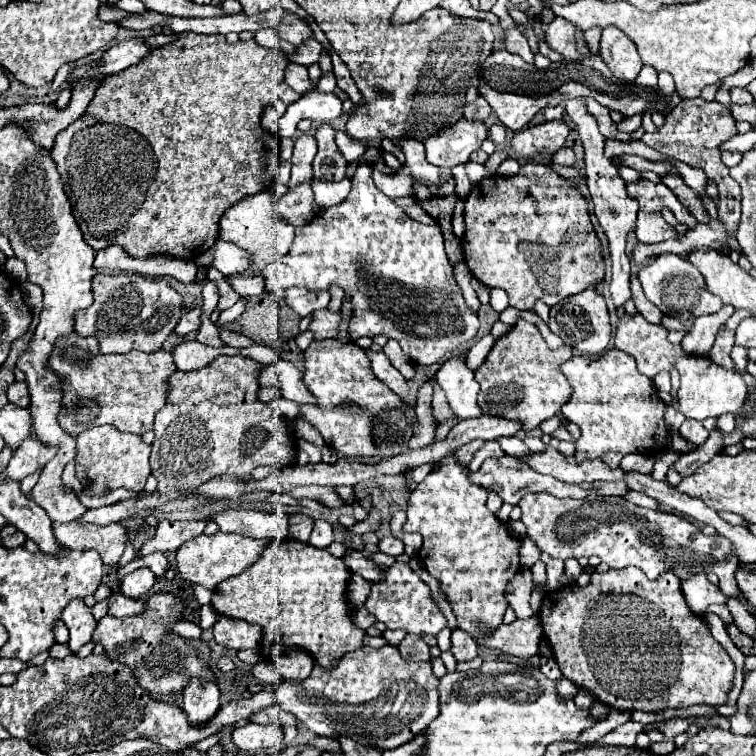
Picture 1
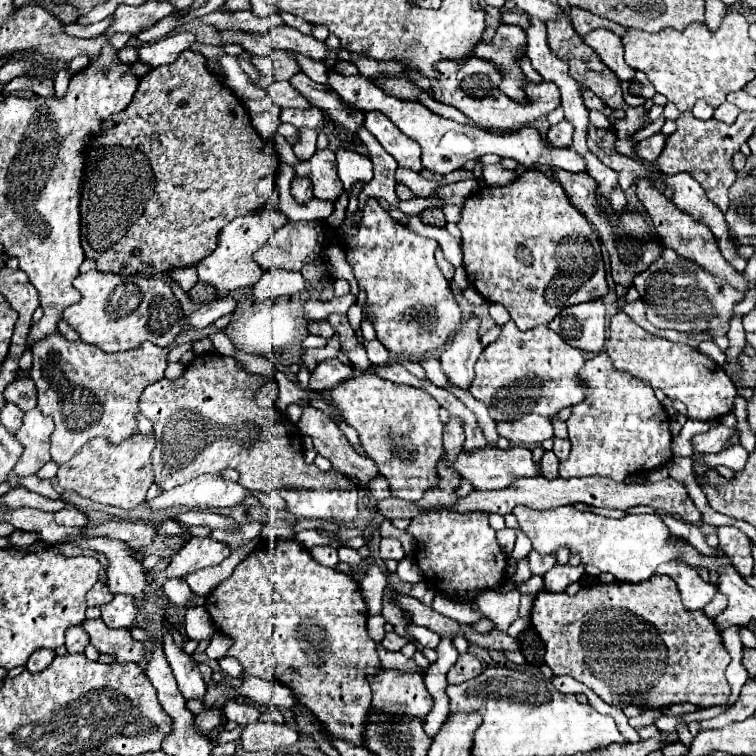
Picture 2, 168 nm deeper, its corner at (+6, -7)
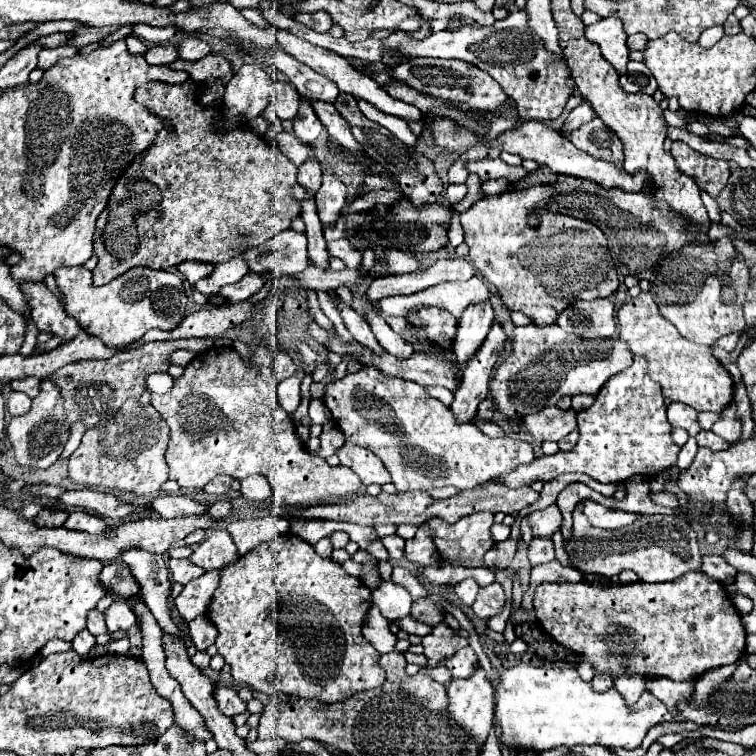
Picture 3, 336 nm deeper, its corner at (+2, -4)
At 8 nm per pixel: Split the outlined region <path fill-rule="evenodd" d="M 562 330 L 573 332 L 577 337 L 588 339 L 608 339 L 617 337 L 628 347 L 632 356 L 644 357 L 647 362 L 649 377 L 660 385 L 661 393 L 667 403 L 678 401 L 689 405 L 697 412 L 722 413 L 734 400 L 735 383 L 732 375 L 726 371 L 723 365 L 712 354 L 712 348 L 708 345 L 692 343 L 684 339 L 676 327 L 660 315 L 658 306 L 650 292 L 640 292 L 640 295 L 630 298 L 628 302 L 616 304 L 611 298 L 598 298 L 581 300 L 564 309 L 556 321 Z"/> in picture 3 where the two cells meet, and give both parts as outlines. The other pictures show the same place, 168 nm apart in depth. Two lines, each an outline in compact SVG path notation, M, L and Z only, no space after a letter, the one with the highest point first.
M640 292L640 295L630 298L628 302L616 305L615 320L617 320L616 337L626 344L632 356L644 357L649 377L660 385L661 393L667 403L678 401L689 405L697 412L722 413L734 401L735 383L732 375L726 371L727 366L714 357L712 348L708 345L697 345L684 339L676 327L660 315L650 292Z
M611 298L581 300L564 309L557 318L557 325L577 337L608 339L616 337L616 303Z

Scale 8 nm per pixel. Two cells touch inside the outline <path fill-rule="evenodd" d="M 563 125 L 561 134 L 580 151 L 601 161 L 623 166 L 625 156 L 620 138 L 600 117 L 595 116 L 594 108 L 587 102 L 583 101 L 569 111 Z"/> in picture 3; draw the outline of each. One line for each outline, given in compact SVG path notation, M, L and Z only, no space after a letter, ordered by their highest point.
M583 101L583 103L578 104L575 109L569 111L569 115L566 117L563 124L564 126L561 129L561 134L565 135L576 131L581 125L585 125L592 121L594 116L594 108Z
M594 116L592 121L565 136L574 146L590 157L615 162L616 166L622 167L624 164L625 156L620 138L604 124L600 117Z

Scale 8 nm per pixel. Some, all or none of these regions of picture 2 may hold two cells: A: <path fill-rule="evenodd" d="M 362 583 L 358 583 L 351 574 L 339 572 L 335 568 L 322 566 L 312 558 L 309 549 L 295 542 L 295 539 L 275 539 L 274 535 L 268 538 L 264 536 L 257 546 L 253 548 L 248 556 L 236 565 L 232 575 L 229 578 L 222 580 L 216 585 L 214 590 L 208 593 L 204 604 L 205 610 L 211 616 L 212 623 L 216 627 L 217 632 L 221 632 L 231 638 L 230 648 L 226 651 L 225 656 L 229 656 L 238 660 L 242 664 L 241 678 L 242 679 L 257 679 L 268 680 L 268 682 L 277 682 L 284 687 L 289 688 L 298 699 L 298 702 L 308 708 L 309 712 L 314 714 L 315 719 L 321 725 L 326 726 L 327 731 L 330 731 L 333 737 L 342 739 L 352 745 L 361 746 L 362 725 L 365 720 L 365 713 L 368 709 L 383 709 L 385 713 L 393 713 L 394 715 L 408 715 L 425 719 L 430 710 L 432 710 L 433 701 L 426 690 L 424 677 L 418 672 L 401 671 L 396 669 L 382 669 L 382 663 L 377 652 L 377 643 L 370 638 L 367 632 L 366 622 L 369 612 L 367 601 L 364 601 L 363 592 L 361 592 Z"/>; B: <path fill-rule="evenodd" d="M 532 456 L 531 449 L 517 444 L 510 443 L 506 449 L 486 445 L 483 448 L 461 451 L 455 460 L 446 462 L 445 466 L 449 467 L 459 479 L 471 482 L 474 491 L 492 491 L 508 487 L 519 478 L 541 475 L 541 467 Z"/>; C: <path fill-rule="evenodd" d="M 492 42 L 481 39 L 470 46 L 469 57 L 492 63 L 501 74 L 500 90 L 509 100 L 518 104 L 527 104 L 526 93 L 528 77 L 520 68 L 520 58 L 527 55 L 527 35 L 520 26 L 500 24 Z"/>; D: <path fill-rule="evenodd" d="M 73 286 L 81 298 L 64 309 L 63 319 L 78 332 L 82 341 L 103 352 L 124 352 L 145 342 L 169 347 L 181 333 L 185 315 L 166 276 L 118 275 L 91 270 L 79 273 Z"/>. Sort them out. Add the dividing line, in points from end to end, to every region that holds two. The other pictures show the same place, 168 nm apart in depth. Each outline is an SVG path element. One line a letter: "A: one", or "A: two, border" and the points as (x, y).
A: two, border (381, 668), (368, 679), (372, 692), (371, 707)
B: one
C: one
D: one

